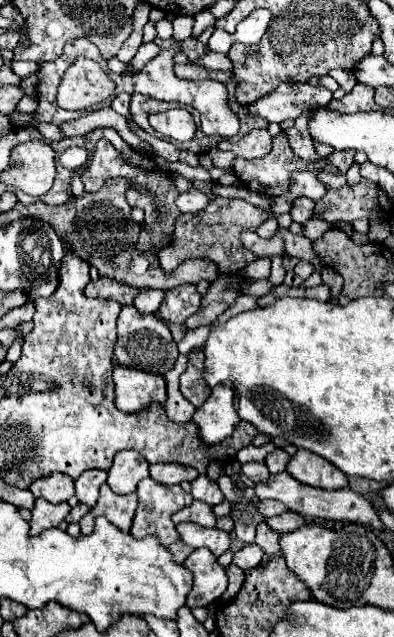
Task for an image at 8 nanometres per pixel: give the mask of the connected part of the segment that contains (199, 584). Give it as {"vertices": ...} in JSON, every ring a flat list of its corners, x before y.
{"vertices":[[207,548,193,550,183,564,193,572,193,588,187,596,187,608,209,606,225,592,227,574]]}

